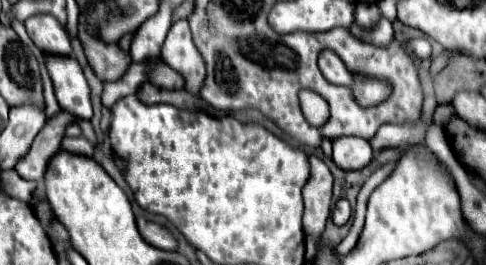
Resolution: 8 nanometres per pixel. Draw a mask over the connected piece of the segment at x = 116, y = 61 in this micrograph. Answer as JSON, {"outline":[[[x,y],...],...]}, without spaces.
{"outline":[[[80,17],[80,25],[78,25],[78,37],[86,49],[86,57],[92,65],[94,73],[102,81],[116,81],[118,77],[124,75],[124,71],[132,63],[130,55],[120,51],[118,45],[106,45],[106,43],[98,41],[96,37],[90,37],[82,25],[82,17]]]}

